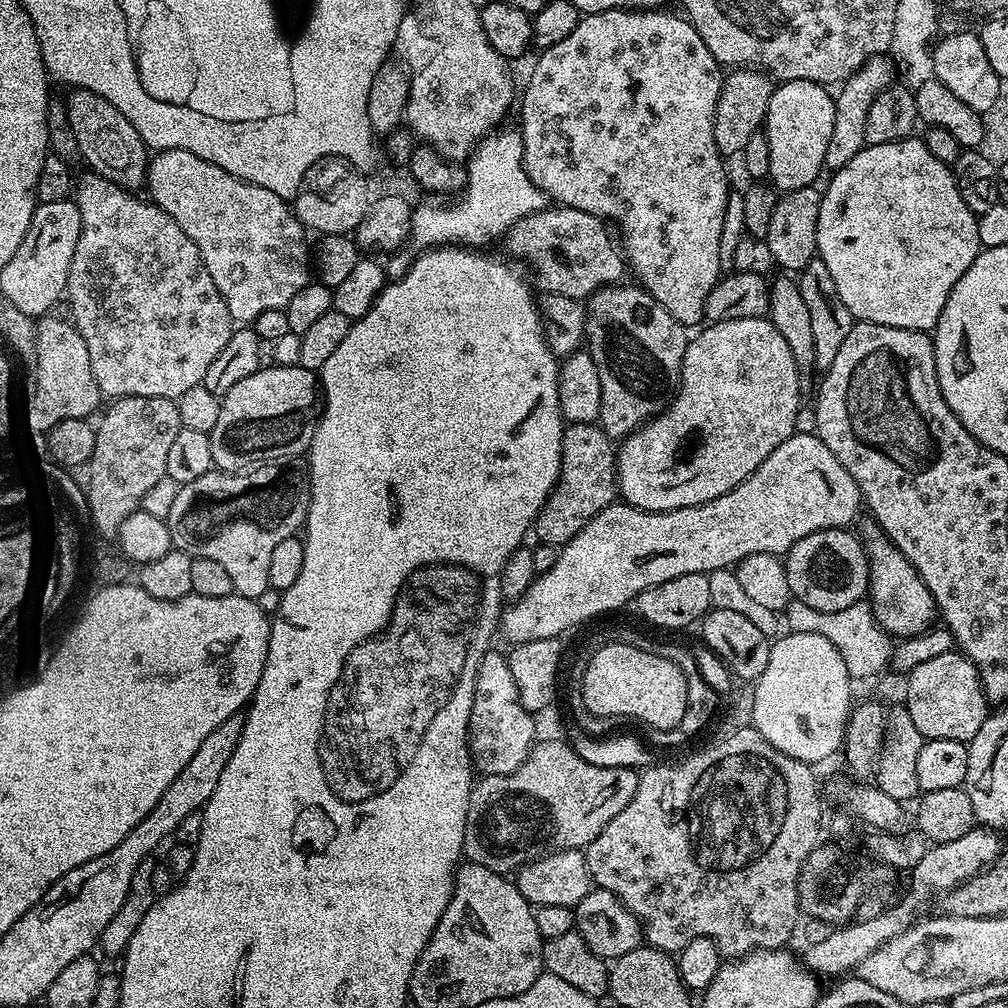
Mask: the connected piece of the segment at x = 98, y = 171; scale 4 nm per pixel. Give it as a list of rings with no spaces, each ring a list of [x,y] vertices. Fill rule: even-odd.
[[[74,88],[67,94],[68,121],[78,137],[83,163],[88,163],[95,175],[114,182],[119,188],[143,189],[148,179],[150,149],[138,130],[130,126],[130,118],[126,118],[118,106],[106,102],[102,94],[94,94],[94,90]]]

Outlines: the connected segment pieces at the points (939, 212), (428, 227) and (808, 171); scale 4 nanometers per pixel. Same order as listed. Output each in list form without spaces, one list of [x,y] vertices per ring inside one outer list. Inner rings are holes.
[[[909,138],[885,144],[869,144],[861,152],[854,154],[854,158],[846,162],[846,166],[835,169],[831,176],[832,181],[829,182],[828,189],[826,187],[823,189],[820,198],[816,251],[818,259],[826,262],[830,278],[834,278],[834,290],[838,290],[838,298],[842,298],[846,310],[850,310],[850,314],[857,321],[931,333],[942,314],[942,306],[946,306],[946,298],[950,298],[950,290],[954,290],[954,282],[958,282],[958,278],[962,278],[962,274],[970,270],[974,258],[982,251],[978,238],[977,213],[972,212],[970,206],[966,206],[966,202],[962,202],[962,194],[958,194],[958,186],[952,177],[951,167],[938,162],[938,158],[934,158],[934,154],[926,150],[923,139]]]
[[[504,126],[495,134],[489,134],[479,141],[478,147],[474,152],[476,164],[469,163],[468,185],[464,188],[464,197],[453,202],[449,208],[420,208],[417,207],[412,213],[412,229],[410,244],[416,247],[417,253],[426,252],[429,248],[441,246],[484,246],[491,240],[496,240],[505,235],[514,222],[528,216],[531,212],[541,212],[549,207],[548,195],[530,178],[524,169],[524,159],[522,158],[522,138],[515,127]]]
[[[786,80],[773,87],[762,131],[770,144],[768,176],[781,193],[813,187],[820,172],[825,171],[826,145],[834,130],[835,109],[833,93],[825,85],[809,80]]]

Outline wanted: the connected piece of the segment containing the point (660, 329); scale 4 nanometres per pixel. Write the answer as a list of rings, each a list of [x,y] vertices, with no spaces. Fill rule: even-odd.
[[[621,282],[618,284],[609,284],[606,288],[599,288],[593,295],[589,296],[586,301],[586,319],[584,322],[584,334],[586,337],[586,351],[594,358],[594,362],[598,366],[598,382],[602,382],[602,406],[600,407],[600,418],[598,421],[599,428],[606,433],[614,442],[619,442],[628,436],[636,429],[644,425],[645,420],[652,419],[660,412],[664,411],[672,399],[676,397],[677,392],[680,391],[680,371],[682,370],[682,358],[686,354],[686,346],[690,339],[685,325],[679,324],[668,311],[666,311],[660,303],[649,293],[644,291],[639,286],[631,288],[628,282]]]

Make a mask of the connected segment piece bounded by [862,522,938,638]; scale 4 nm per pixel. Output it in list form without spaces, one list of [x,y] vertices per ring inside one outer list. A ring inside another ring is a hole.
[[[868,522],[862,536],[866,541],[868,554],[866,596],[876,623],[893,638],[907,638],[927,632],[937,619],[938,609],[926,582],[922,582],[913,564],[888,541],[887,536],[878,530],[875,523]]]

